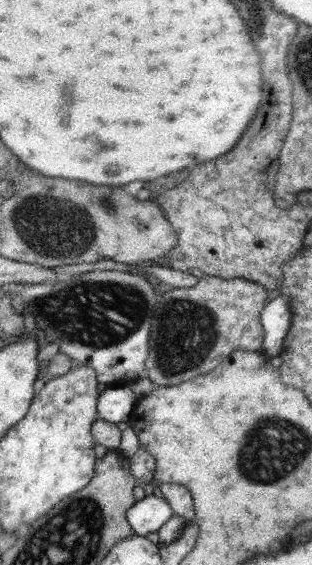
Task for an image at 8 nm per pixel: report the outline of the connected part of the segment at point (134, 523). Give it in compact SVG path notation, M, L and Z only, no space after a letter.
M152 494L136 501L126 512L128 524L141 537L156 532L172 515L170 505Z

